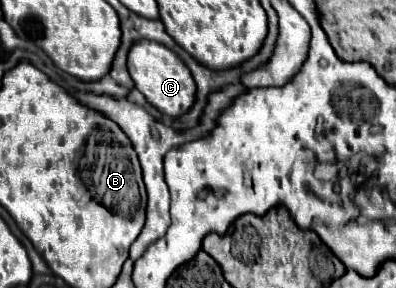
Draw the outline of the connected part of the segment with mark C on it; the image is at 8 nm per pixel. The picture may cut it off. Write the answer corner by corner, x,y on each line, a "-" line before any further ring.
139,41
127,55
127,67
135,81
135,87
161,113
175,119
179,115
185,115
191,109
191,103
195,103
195,81
191,79
185,63
171,49
155,41

